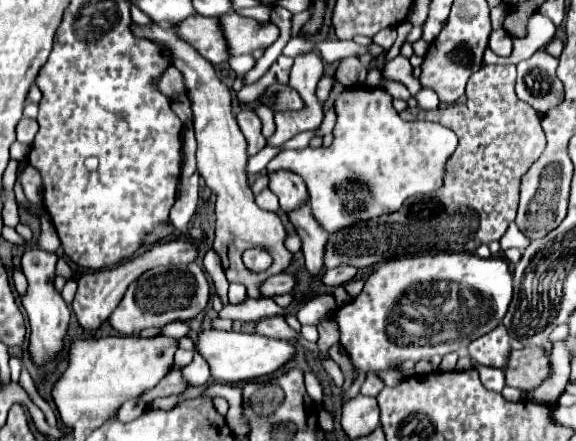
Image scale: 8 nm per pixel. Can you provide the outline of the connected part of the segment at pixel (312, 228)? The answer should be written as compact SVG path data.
M308 202L304 208L290 212L288 216L298 230L298 236L302 238L302 252L304 252L306 268L308 268L310 276L322 276L324 248L328 244L328 232L324 232L324 228L320 228L320 224L316 224L316 220L312 218L312 212L308 208Z

